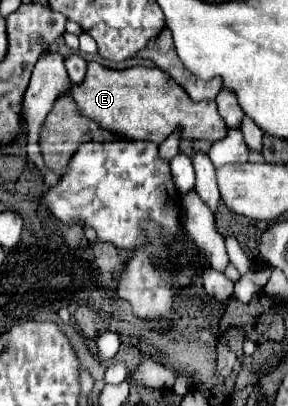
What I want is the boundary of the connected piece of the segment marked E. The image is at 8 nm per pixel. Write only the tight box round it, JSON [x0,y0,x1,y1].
[71,62,227,144]

